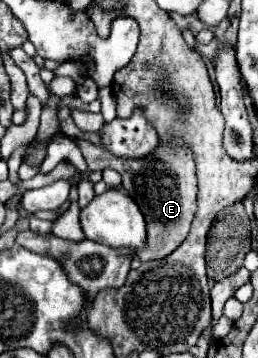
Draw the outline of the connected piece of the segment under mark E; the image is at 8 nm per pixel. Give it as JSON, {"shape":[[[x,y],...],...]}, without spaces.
{"shape":[[[71,138],[81,154],[85,156],[89,172],[113,168],[123,176],[123,188],[131,198],[137,200],[137,206],[141,208],[145,220],[147,220],[147,248],[137,254],[141,262],[147,260],[159,260],[171,254],[189,232],[189,226],[195,216],[195,198],[197,198],[197,180],[195,180],[195,162],[193,154],[187,148],[165,148],[159,146],[149,158],[143,160],[127,160],[111,156],[107,150],[101,150],[99,146]]]}

